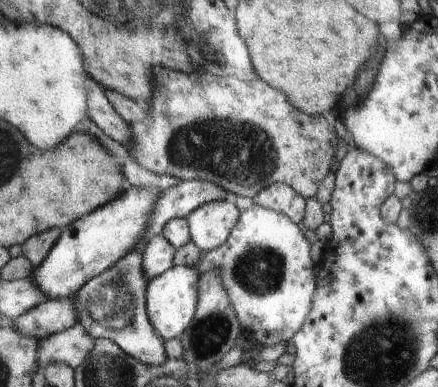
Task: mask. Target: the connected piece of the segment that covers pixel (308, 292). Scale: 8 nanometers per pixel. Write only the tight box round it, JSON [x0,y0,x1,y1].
[196,205,315,347]

